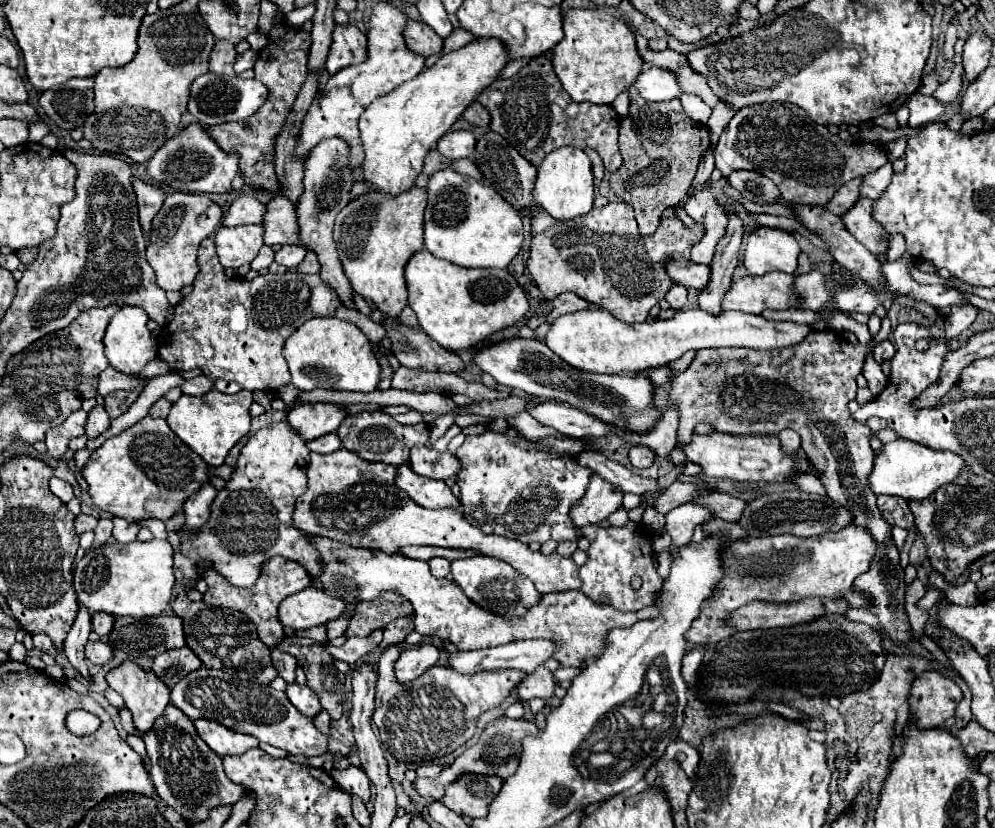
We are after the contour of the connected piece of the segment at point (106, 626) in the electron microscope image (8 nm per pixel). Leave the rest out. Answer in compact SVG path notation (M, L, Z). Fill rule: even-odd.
M91 612L91 622L93 622L93 630L99 634L99 636L107 636L109 630L113 628L113 614L93 614Z

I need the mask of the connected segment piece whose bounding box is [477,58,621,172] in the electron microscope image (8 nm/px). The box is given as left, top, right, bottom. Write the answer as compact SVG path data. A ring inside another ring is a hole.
M535 58L515 76L493 82L493 86L479 94L477 102L487 106L491 114L489 128L499 132L511 146L517 148L521 156L525 156L535 166L539 166L549 152L561 146L597 150L605 162L607 172L615 172L621 166L621 154L617 148L617 112L611 106L575 102L569 98L551 66L551 60L547 58Z

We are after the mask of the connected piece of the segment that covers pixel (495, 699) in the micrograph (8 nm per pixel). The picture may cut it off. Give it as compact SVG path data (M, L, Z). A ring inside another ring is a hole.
M391 644L383 650L377 662L373 712L373 724L383 748L401 762L421 764L427 758L441 758L463 746L473 736L479 716L491 708L497 708L527 676L519 670L493 670L463 676L449 666L433 666L413 682L399 684L393 664L401 652L401 646ZM455 698L463 704L461 712L455 708Z

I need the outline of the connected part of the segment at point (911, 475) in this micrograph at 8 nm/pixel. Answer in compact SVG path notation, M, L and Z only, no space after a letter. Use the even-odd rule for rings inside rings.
M895 440L883 446L883 452L875 454L875 466L869 476L871 490L879 494L893 494L905 500L923 500L945 484L951 484L961 470L965 468L965 460L959 454L949 454L941 450L929 450L927 446L917 446L909 440Z

